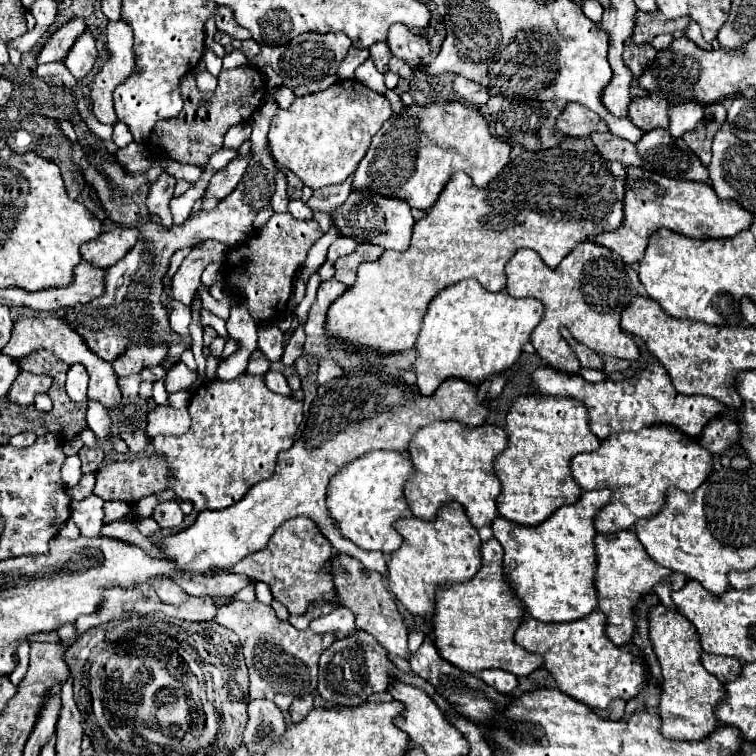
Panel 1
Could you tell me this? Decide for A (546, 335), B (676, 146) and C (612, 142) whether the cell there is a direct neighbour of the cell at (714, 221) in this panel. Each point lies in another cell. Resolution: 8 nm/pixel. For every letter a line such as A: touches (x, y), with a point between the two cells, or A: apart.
A: touches (613, 250)
B: touches (672, 177)
C: touches (634, 165)

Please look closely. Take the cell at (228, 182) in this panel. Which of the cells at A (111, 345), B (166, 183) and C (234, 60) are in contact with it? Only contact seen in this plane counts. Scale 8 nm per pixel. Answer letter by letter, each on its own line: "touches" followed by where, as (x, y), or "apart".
A: touches (239, 181)
B: apart
C: apart

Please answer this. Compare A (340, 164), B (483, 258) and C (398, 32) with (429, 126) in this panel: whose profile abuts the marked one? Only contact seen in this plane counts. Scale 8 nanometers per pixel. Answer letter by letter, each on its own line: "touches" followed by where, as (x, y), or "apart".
A: touches (370, 143)
B: touches (472, 181)
C: apart

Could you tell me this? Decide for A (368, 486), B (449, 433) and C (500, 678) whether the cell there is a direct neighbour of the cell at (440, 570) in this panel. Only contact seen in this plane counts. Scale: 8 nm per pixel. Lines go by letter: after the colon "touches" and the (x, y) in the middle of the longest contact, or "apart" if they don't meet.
A: touches (398, 533)
B: touches (442, 507)
C: apart

